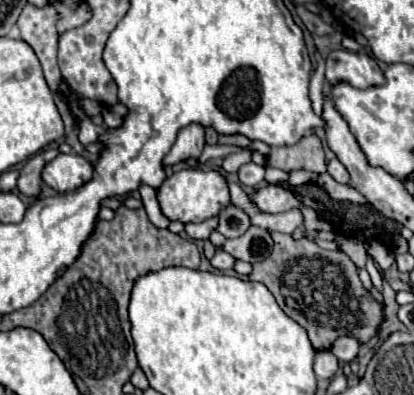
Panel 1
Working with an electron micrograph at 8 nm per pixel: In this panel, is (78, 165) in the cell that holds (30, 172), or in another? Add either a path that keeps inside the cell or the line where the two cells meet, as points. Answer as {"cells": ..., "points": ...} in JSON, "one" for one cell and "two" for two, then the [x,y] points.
{"cells":"two","points":[[45,185],[42,178],[43,169],[59,153]]}

